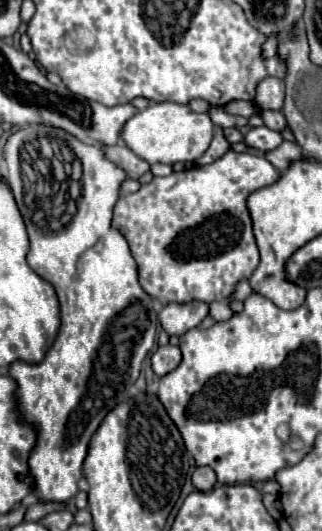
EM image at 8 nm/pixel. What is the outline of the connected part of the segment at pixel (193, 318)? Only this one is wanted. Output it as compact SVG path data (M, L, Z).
M171 302L159 310L159 322L169 336L183 336L187 330L199 326L207 314L209 304L205 302Z

